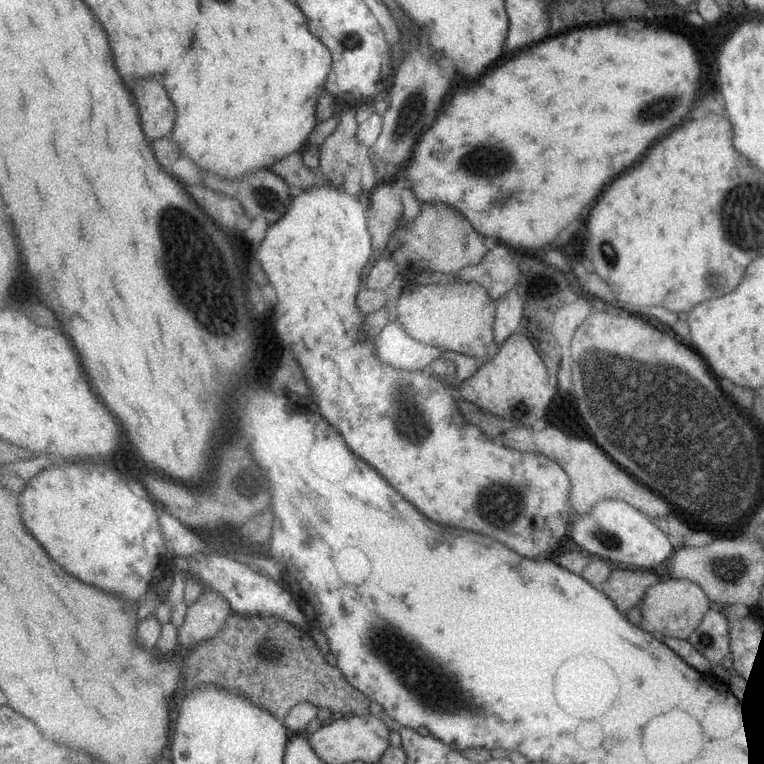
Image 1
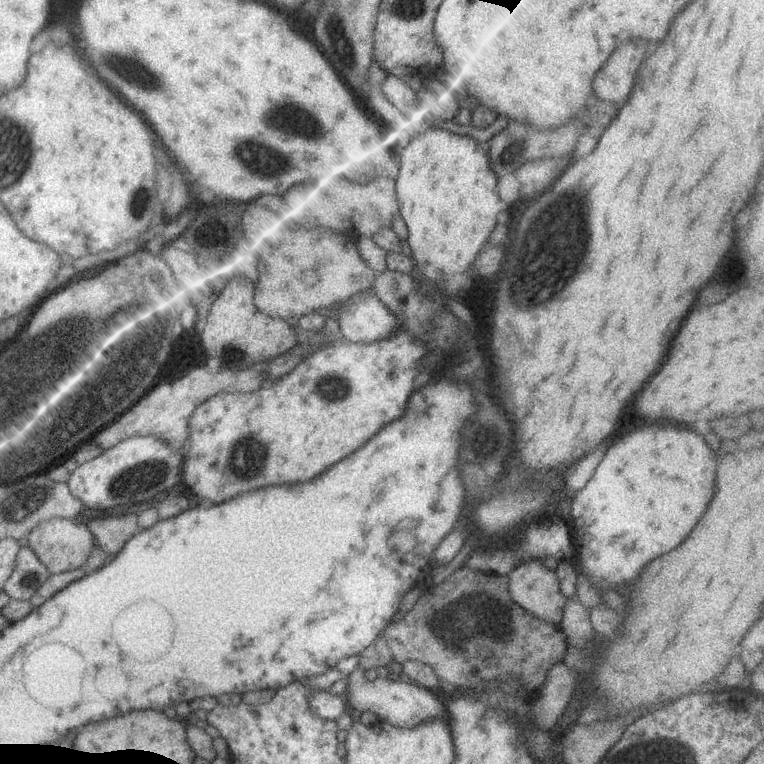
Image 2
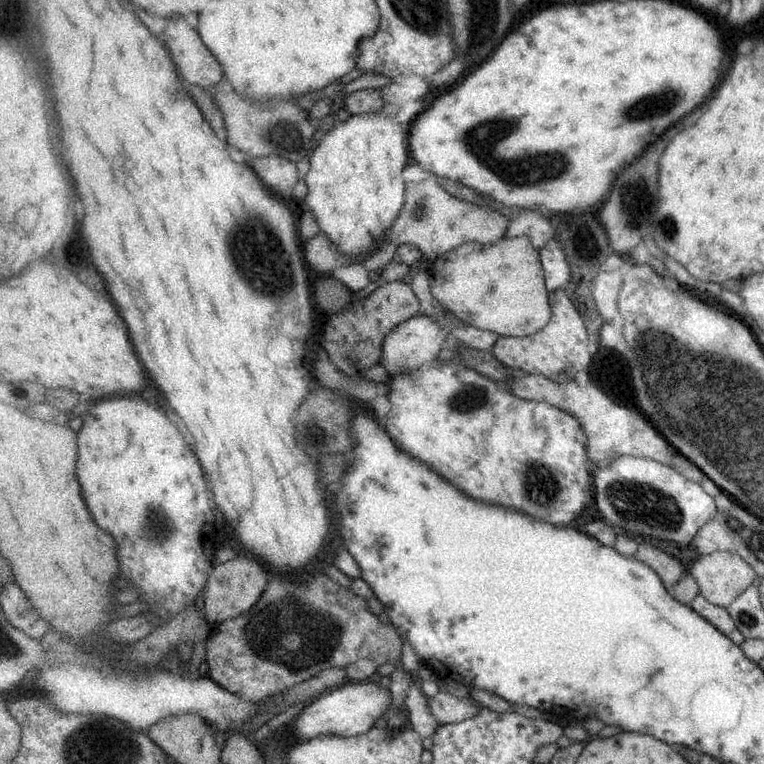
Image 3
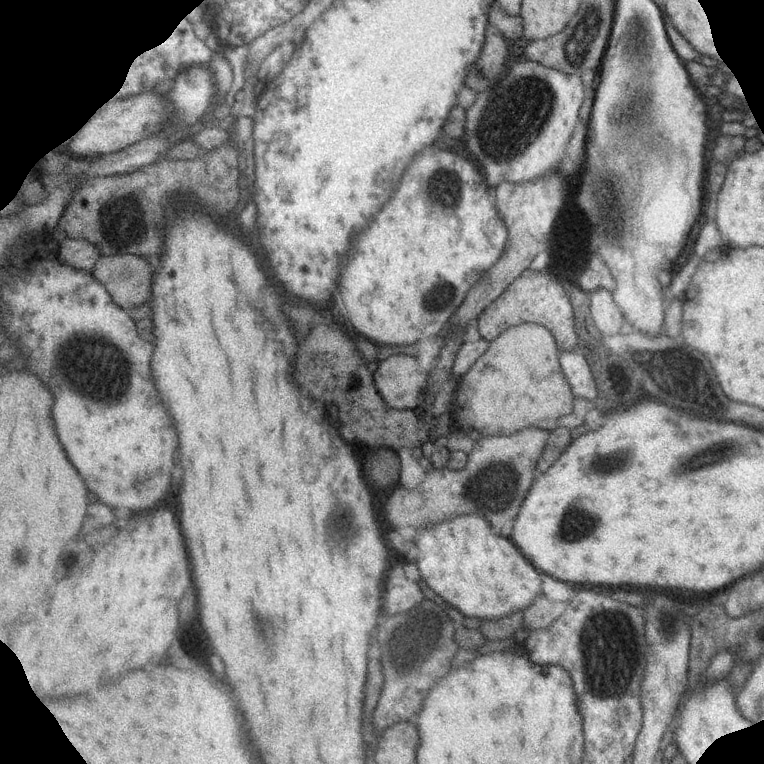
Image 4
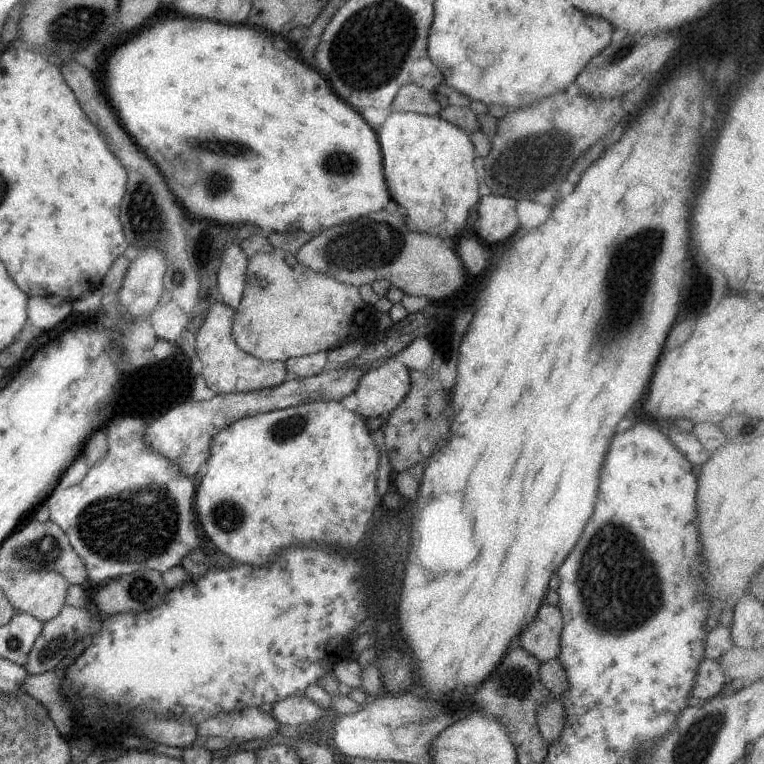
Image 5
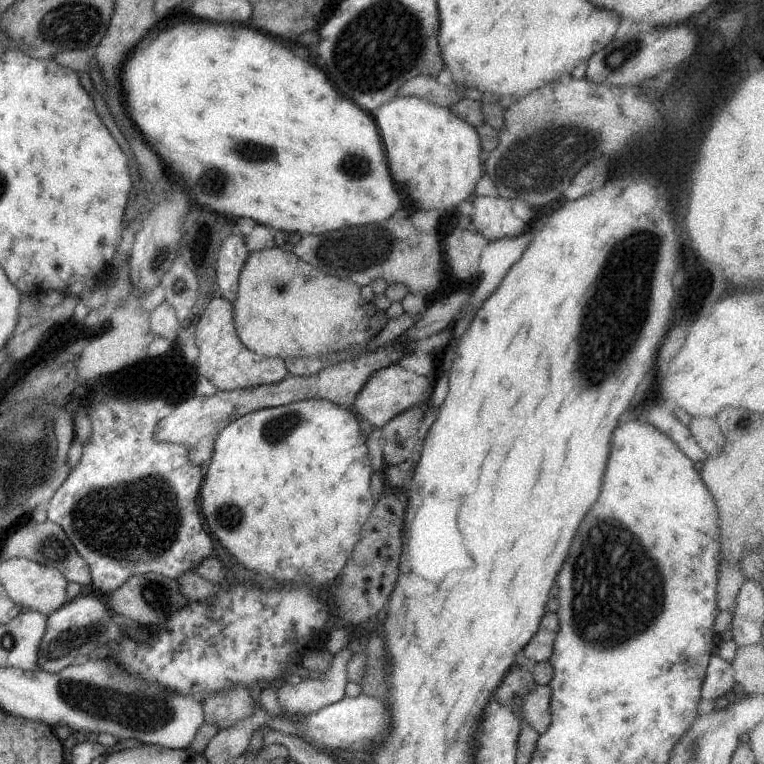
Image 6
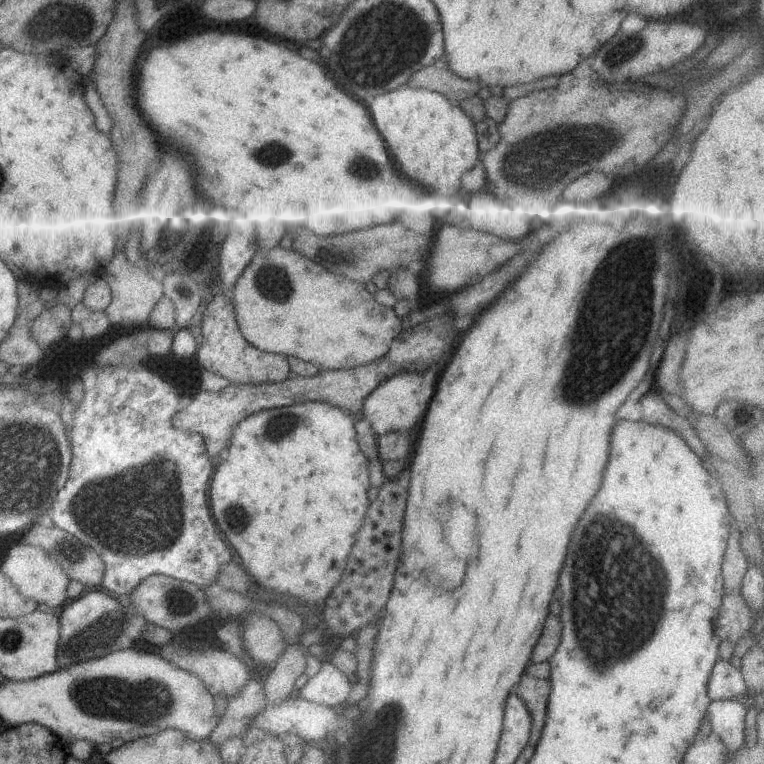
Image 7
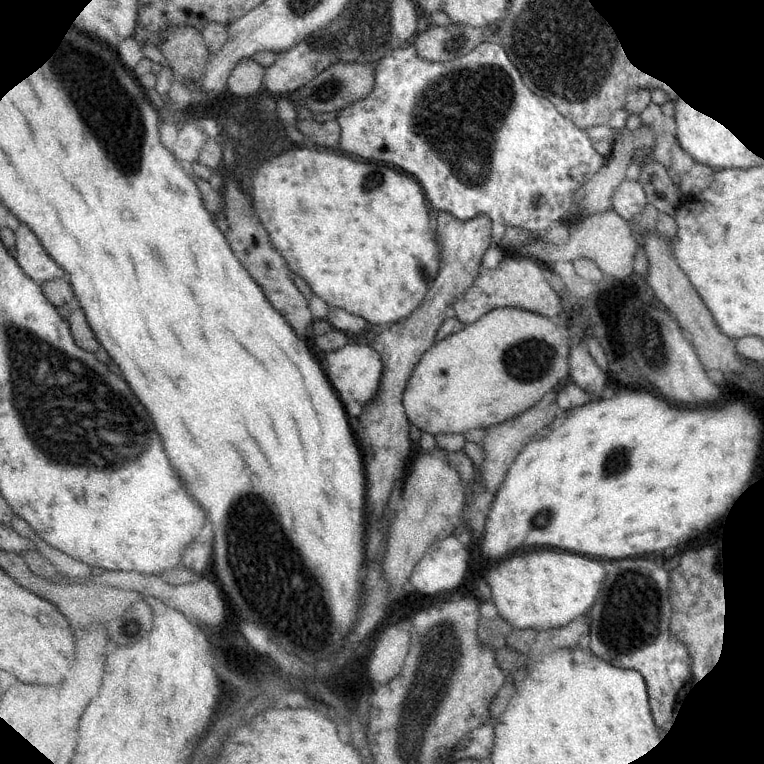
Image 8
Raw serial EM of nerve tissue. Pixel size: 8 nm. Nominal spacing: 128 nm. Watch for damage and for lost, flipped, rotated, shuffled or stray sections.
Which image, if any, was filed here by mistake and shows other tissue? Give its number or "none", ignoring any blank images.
none

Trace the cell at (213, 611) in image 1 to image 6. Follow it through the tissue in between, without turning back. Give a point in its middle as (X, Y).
(540, 649)

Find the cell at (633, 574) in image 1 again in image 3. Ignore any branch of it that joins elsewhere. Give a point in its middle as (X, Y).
(671, 570)

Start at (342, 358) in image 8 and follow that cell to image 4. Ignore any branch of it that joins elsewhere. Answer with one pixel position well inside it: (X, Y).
(399, 380)

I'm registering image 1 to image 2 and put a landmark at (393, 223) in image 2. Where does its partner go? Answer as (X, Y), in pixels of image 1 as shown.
(369, 265)

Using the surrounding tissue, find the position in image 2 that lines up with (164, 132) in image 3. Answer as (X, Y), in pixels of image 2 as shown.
(646, 146)

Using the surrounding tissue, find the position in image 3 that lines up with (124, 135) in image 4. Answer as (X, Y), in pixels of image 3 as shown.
(312, 712)

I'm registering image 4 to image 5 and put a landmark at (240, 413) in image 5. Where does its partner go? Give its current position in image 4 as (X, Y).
(495, 275)

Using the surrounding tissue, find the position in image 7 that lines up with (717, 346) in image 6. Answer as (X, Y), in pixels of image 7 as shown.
(721, 346)

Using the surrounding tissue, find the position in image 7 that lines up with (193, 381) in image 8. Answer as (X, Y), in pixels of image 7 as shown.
(509, 525)

